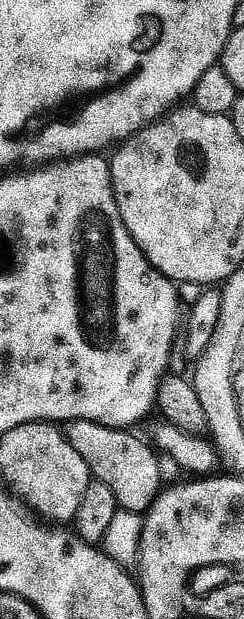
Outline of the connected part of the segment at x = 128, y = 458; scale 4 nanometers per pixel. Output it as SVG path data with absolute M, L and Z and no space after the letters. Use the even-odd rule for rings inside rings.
M73 421L69 425L73 448L77 455L81 455L81 459L85 459L92 478L107 484L113 490L120 509L143 515L157 500L165 482L163 469L159 466L160 454L146 440L143 442L131 433L133 432L127 429L110 429L92 421Z

